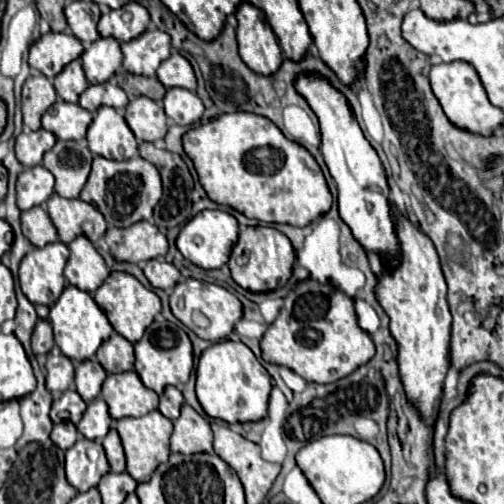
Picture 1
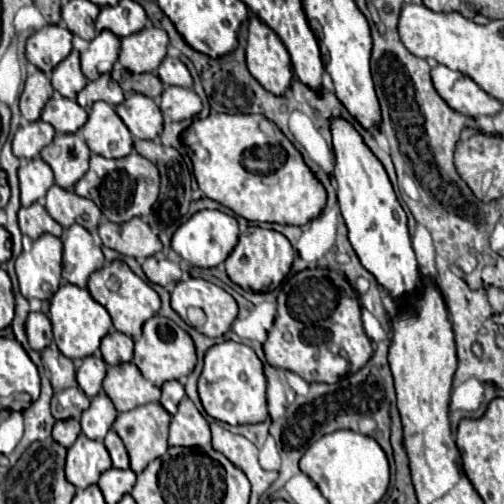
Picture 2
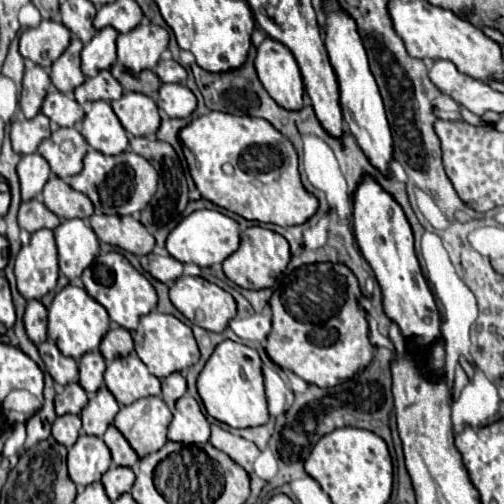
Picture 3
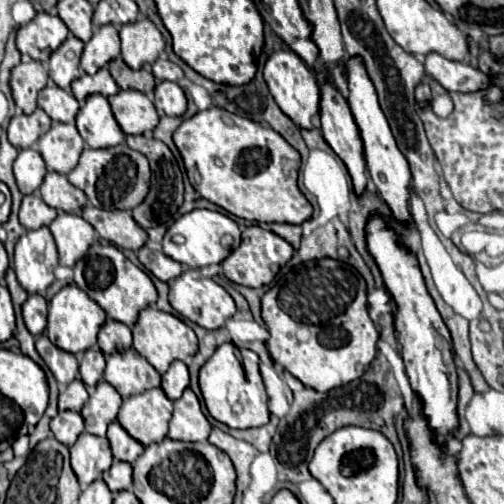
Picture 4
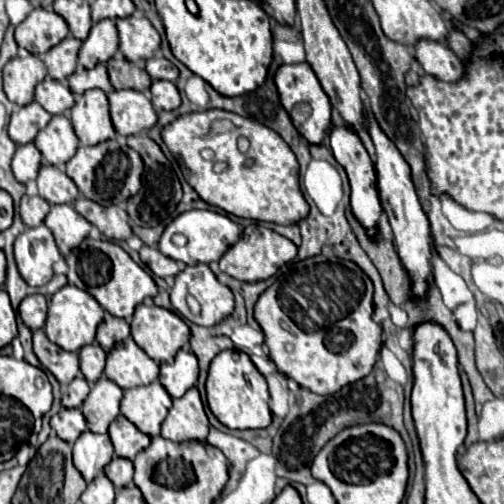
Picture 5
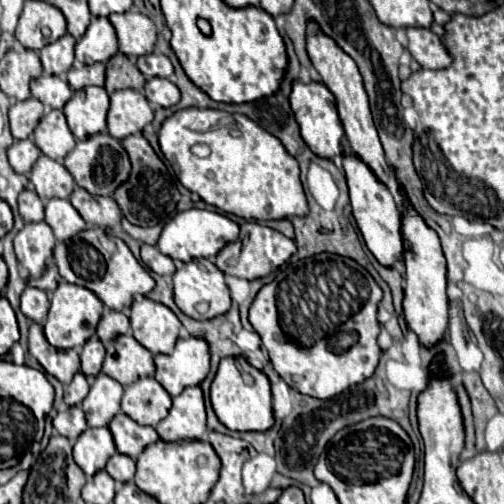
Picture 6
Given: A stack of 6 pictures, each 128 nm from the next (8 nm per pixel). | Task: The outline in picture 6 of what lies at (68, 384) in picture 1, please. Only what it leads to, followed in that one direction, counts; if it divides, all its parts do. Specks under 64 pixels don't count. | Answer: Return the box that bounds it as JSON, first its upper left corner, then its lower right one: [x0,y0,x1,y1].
[28,322,80,386]

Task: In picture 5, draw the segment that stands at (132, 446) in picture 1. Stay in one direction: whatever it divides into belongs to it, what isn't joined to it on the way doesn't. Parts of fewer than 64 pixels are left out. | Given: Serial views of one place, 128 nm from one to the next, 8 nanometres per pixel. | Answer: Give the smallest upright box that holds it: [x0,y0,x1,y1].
[120,380,172,436]

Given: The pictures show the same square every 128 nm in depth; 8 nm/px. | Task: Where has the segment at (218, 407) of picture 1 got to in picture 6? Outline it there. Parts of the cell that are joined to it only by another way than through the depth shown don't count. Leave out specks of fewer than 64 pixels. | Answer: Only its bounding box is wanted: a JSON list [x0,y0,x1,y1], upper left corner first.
[210,356,274,432]

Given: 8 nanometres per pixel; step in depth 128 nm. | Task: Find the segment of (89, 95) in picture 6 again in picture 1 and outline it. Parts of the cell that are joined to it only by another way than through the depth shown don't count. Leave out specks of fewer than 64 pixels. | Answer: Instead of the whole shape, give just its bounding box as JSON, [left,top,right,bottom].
[86,106,138,160]

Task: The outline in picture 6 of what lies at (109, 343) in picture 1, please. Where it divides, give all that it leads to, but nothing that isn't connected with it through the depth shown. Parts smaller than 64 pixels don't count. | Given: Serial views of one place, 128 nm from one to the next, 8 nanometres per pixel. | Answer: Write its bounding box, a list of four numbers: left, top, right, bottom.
[98,308,130,342]

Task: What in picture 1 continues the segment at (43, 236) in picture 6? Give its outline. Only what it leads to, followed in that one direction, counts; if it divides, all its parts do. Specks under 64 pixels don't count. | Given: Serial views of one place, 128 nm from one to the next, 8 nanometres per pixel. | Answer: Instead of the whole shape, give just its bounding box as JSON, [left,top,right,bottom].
[20,242,68,306]

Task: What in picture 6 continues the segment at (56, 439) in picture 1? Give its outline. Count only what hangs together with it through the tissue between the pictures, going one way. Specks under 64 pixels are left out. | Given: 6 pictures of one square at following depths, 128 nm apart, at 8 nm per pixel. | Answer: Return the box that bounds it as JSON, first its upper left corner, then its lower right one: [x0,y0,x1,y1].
[54,406,88,442]

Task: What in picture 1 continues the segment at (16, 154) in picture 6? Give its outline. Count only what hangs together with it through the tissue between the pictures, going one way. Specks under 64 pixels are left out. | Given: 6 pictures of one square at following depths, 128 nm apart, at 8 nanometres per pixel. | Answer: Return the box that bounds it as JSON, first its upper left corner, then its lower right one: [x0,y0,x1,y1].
[16,166,54,210]

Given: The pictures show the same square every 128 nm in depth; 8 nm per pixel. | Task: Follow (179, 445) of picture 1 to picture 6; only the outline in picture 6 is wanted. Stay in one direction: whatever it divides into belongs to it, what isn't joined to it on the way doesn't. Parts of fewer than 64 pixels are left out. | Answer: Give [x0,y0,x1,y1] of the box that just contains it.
[156,386,206,442]

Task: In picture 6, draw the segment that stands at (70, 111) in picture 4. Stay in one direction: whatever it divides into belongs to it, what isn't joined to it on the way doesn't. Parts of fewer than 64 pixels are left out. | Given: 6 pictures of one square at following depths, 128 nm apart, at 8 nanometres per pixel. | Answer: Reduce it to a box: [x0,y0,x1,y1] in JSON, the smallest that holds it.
[30,74,72,110]

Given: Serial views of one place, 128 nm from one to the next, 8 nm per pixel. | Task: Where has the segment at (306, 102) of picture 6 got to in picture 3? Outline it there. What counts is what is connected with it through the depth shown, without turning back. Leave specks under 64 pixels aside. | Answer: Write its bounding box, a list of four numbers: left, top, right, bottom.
[256,38,304,112]

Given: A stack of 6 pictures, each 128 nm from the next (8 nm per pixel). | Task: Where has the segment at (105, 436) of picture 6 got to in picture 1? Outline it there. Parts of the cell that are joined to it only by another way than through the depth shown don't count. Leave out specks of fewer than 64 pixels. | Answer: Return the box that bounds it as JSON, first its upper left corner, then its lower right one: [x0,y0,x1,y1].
[66,436,110,492]

